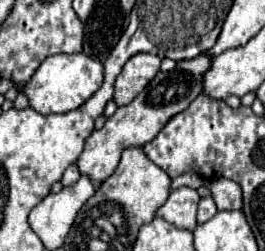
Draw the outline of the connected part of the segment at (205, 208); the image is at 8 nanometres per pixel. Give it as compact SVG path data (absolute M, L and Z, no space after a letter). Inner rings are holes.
M211 197L201 199L201 203L199 203L199 213L197 213L197 223L199 223L199 225L201 225L201 223L207 223L215 213L217 213L217 207L215 207L213 199L211 199Z

